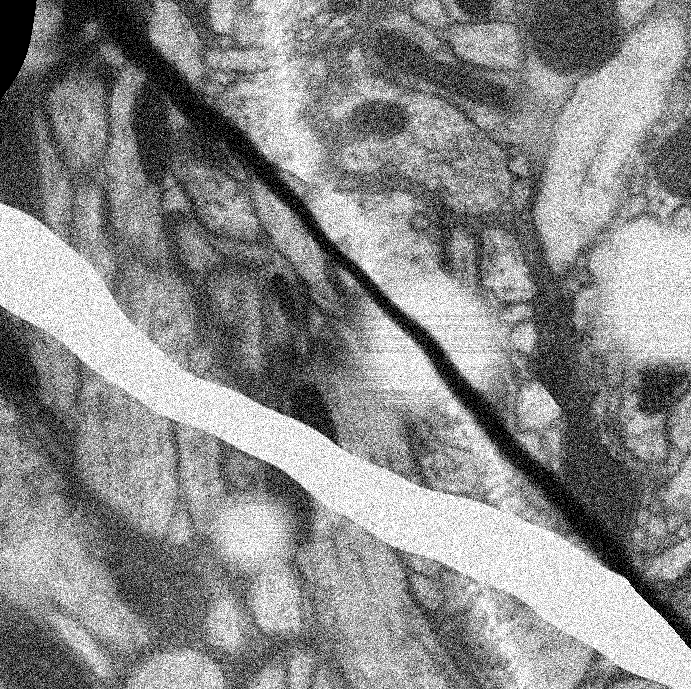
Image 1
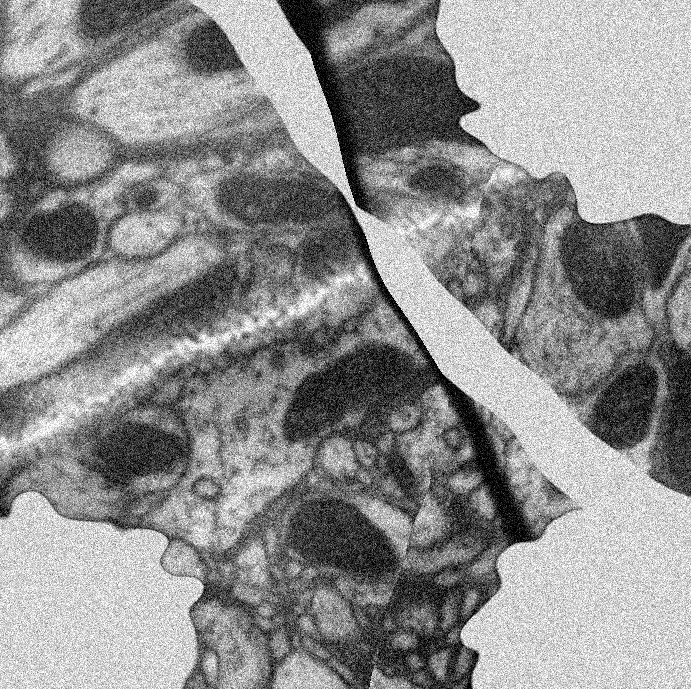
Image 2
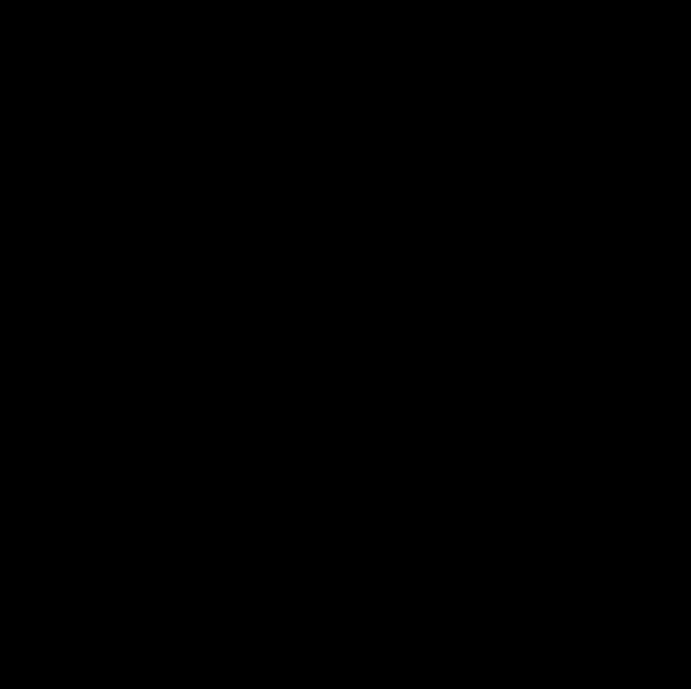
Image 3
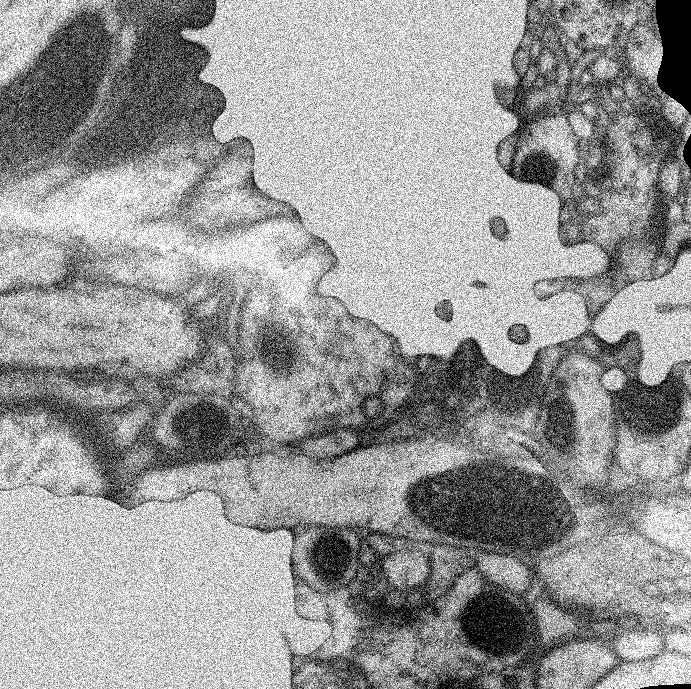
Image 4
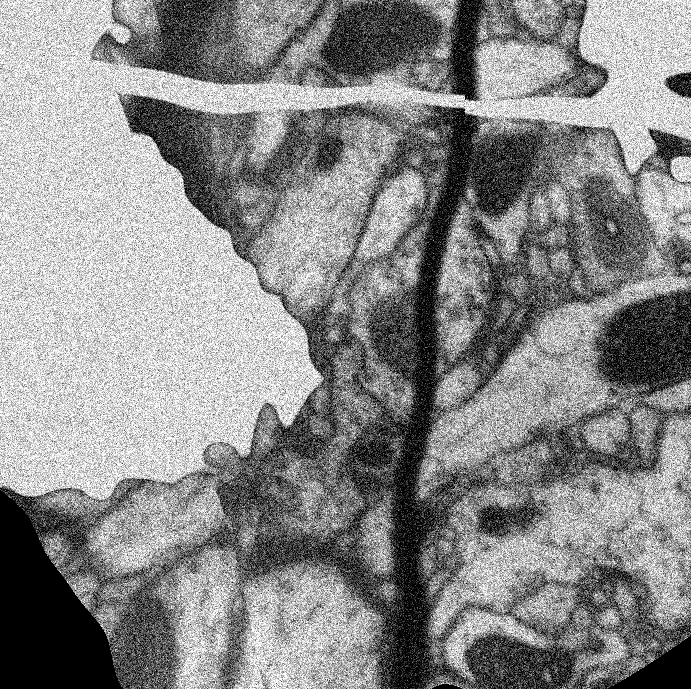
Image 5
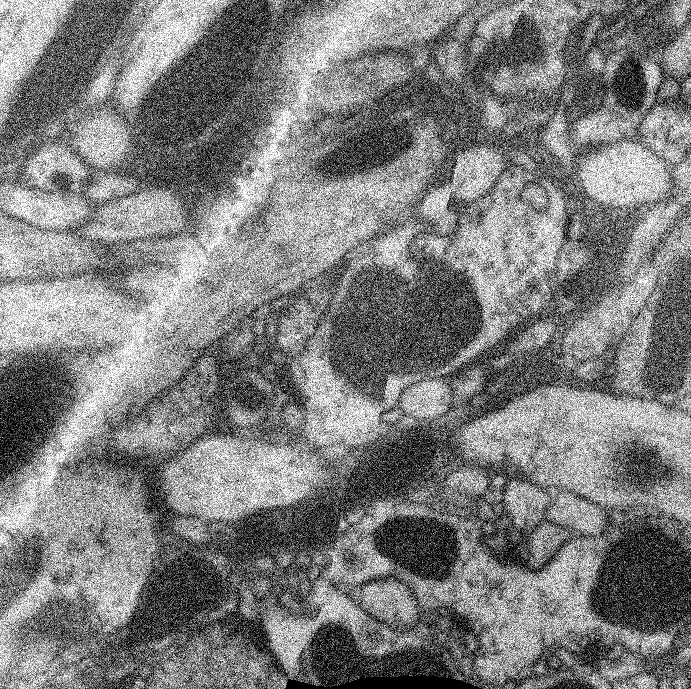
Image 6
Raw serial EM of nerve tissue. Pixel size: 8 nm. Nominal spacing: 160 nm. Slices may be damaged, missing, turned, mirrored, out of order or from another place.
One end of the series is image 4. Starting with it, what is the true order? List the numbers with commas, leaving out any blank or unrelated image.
4, 5, 6, 1, 2

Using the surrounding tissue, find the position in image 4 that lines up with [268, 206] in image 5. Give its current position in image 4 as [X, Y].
[206, 143]

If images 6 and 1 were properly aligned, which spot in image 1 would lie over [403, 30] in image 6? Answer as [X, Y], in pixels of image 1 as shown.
[184, 324]

